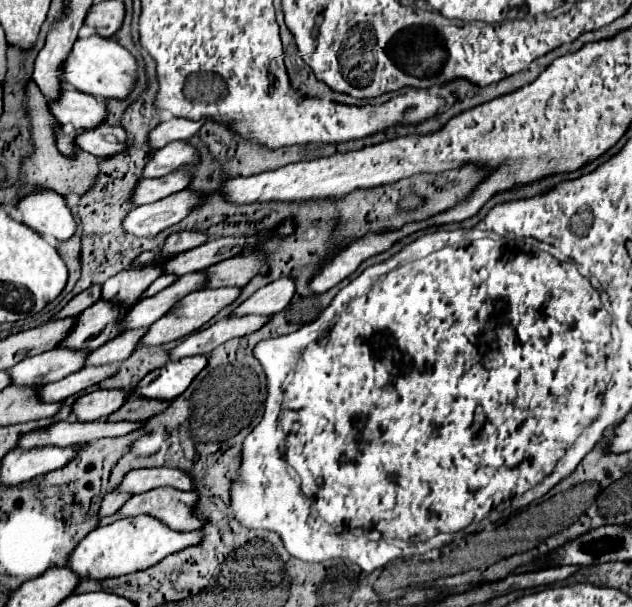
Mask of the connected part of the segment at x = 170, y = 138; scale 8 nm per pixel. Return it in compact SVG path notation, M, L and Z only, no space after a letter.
M173 118L173 120L161 122L159 128L151 130L151 134L149 134L151 148L159 150L159 148L163 148L169 142L189 140L189 138L193 138L199 132L199 128L203 124L205 124L205 120L187 120L187 118Z

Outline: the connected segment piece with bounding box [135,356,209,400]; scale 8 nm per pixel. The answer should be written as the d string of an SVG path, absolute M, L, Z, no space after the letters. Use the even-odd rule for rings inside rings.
M189 356L187 360L169 360L163 368L149 372L139 384L137 394L159 400L173 400L183 394L193 378L207 366L209 356Z

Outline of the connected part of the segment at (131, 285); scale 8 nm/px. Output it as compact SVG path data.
M127 268L103 284L103 300L133 304L159 276L159 268Z

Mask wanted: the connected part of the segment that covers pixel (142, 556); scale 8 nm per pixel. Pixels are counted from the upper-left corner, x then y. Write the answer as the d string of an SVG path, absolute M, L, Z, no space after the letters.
M133 516L133 518L123 518L115 520L107 526L99 526L93 530L69 556L67 566L77 572L81 578L111 578L119 574L131 574L137 570L145 570L161 562L165 556L175 554L183 548L195 546L203 540L203 532L175 532L171 528L165 528L161 520L155 520L151 516Z

